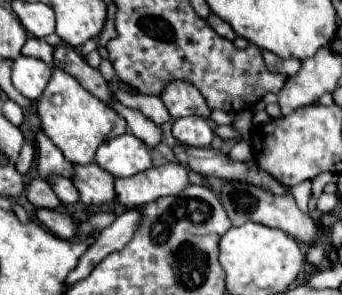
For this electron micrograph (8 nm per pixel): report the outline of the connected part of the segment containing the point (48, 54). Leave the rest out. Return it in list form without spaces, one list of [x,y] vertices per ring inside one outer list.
[[[28,37],[28,41],[26,41],[24,47],[22,47],[22,55],[36,57],[36,59],[42,59],[44,63],[52,65],[52,47],[50,47],[44,39]]]

